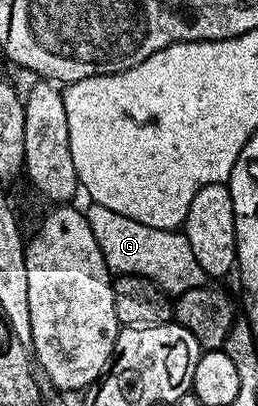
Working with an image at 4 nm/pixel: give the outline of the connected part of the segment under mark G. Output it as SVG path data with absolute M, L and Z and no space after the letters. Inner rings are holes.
M91 203L89 207L85 209L86 221L92 226L96 246L100 246L100 254L104 254L111 273L143 276L153 280L167 294L187 292L207 283L207 274L196 262L189 240L181 231L156 230L144 226L144 222L132 222L132 218L124 218L124 214L108 210L108 206Z

